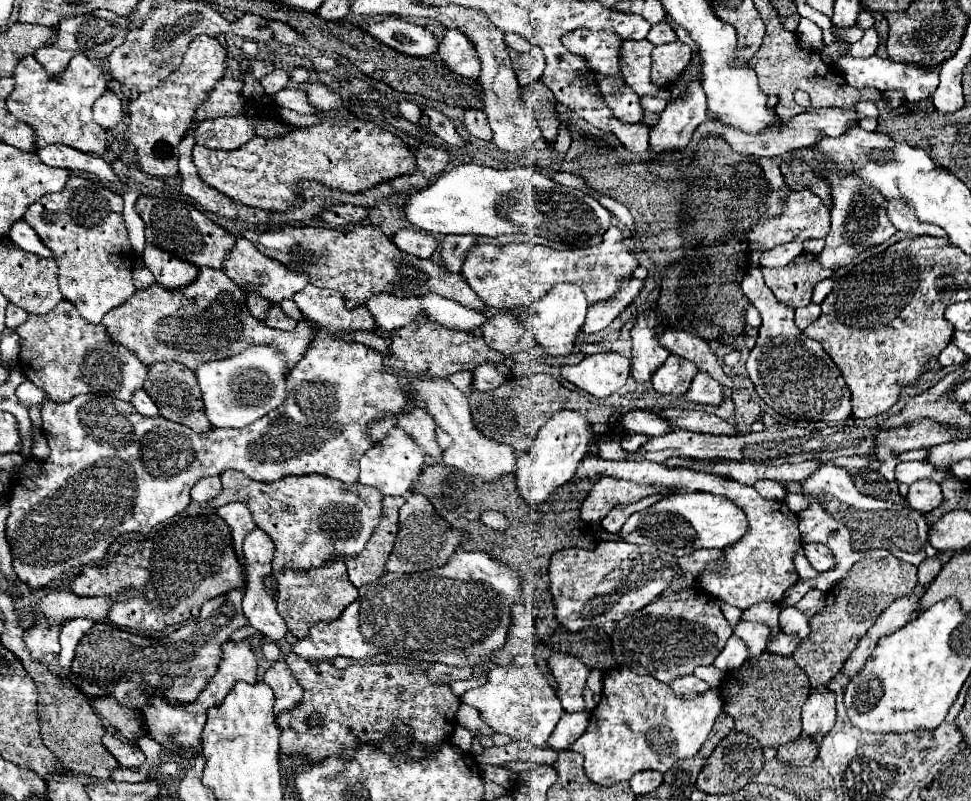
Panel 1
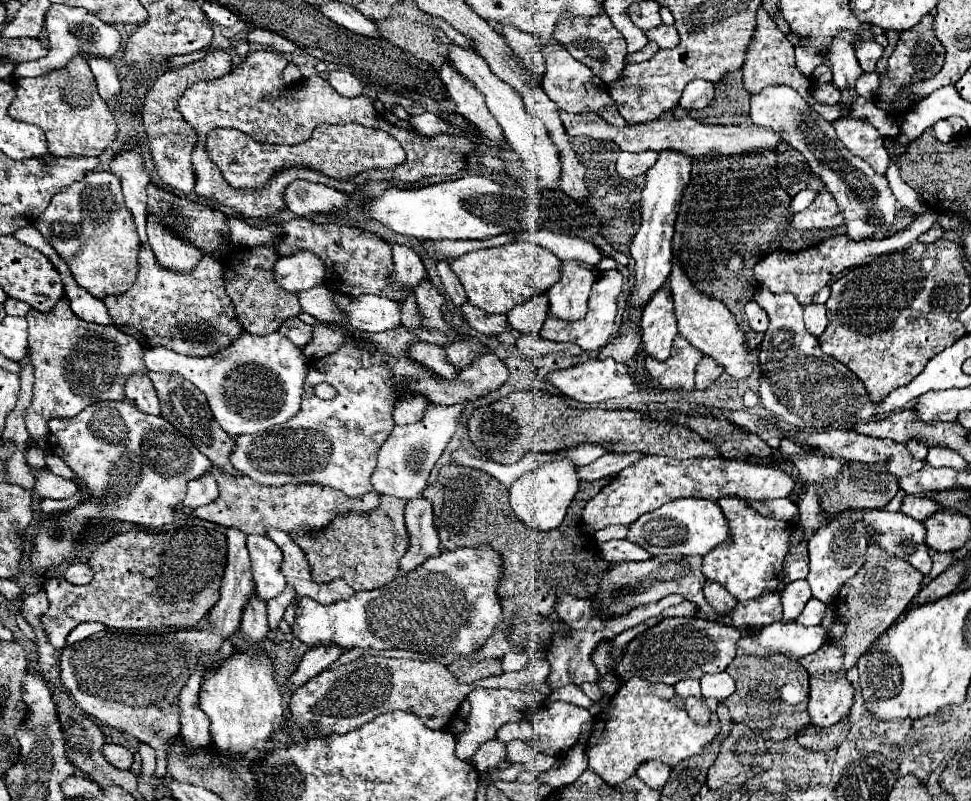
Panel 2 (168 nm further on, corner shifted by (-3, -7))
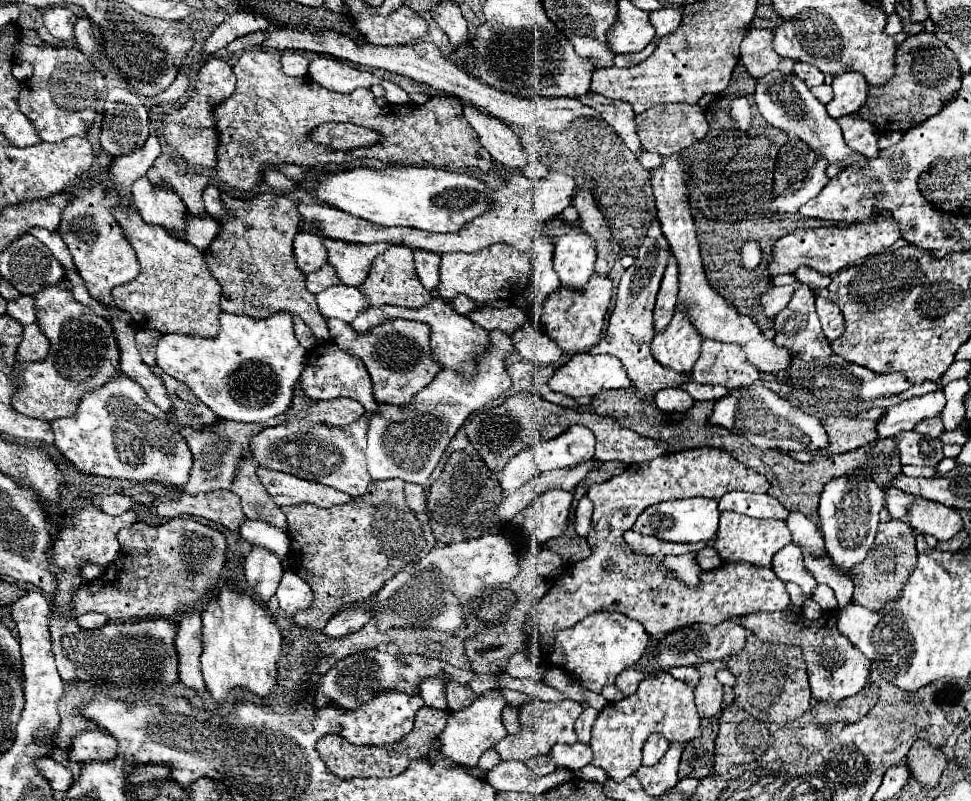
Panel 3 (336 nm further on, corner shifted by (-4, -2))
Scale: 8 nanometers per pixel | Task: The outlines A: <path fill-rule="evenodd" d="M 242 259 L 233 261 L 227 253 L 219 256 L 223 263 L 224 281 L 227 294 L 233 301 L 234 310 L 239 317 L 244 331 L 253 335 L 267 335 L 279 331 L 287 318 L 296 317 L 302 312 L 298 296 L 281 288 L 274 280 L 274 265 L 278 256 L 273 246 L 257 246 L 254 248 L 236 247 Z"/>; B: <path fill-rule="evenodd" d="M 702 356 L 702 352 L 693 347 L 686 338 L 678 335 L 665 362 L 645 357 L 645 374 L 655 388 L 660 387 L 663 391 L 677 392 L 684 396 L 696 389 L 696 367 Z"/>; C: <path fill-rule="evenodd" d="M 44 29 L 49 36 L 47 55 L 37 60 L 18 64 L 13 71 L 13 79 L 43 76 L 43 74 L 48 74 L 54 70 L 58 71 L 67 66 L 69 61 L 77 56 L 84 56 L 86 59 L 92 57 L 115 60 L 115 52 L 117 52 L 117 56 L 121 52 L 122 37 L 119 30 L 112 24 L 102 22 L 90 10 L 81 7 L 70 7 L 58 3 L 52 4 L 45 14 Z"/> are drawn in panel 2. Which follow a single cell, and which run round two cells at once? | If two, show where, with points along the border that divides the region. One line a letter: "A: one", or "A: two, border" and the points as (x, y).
A: one
B: one
C: one

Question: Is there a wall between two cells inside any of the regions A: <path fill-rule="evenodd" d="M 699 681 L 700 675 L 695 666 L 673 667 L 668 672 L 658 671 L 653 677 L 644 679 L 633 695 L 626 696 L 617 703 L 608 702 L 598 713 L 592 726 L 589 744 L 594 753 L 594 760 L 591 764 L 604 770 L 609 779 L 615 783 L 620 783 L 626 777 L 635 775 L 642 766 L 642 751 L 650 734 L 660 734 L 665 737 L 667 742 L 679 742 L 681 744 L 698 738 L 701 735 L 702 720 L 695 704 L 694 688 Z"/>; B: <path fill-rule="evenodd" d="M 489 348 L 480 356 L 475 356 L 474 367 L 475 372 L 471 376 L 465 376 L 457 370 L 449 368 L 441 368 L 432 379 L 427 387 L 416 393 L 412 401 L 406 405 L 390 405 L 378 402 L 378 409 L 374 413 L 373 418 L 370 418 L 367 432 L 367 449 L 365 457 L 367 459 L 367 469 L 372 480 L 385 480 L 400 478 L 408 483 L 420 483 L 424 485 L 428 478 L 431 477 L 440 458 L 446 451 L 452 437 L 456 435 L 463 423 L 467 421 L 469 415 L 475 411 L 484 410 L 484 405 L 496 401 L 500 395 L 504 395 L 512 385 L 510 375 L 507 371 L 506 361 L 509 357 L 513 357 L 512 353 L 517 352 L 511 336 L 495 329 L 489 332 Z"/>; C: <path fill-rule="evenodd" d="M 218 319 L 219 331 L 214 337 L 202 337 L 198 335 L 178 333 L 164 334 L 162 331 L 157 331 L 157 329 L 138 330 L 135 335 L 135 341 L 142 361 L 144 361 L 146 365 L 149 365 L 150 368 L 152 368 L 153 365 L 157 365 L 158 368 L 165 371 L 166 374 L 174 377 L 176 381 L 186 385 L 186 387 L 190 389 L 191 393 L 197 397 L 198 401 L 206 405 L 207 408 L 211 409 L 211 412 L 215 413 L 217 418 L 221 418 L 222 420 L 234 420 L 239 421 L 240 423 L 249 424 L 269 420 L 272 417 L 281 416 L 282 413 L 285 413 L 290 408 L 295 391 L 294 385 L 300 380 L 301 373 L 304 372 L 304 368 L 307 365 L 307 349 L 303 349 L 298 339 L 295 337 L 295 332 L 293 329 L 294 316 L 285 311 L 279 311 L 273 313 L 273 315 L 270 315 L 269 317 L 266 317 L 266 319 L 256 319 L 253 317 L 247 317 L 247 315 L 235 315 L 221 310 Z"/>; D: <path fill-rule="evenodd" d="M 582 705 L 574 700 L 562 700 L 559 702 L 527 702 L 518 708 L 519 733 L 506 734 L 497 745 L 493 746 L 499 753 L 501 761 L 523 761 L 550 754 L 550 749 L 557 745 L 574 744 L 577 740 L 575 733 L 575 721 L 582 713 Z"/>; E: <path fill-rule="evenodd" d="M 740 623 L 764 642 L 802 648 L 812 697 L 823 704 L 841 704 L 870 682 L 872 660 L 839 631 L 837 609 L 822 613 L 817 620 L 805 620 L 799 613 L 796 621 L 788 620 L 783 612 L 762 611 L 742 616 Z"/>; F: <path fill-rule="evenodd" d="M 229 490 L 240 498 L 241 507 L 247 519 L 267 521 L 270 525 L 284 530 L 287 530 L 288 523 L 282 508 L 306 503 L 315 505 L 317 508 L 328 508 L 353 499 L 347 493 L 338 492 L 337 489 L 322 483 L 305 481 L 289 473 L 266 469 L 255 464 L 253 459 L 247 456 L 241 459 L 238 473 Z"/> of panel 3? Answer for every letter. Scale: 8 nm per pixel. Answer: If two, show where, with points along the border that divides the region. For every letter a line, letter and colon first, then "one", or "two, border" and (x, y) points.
A: two, border (667, 672), (680, 680), (693, 688)
B: one
C: two, border (165, 334), (154, 345), (156, 364)
D: one
E: one
F: two, border (255, 464), (255, 474), (259, 482), (273, 502), (281, 508)

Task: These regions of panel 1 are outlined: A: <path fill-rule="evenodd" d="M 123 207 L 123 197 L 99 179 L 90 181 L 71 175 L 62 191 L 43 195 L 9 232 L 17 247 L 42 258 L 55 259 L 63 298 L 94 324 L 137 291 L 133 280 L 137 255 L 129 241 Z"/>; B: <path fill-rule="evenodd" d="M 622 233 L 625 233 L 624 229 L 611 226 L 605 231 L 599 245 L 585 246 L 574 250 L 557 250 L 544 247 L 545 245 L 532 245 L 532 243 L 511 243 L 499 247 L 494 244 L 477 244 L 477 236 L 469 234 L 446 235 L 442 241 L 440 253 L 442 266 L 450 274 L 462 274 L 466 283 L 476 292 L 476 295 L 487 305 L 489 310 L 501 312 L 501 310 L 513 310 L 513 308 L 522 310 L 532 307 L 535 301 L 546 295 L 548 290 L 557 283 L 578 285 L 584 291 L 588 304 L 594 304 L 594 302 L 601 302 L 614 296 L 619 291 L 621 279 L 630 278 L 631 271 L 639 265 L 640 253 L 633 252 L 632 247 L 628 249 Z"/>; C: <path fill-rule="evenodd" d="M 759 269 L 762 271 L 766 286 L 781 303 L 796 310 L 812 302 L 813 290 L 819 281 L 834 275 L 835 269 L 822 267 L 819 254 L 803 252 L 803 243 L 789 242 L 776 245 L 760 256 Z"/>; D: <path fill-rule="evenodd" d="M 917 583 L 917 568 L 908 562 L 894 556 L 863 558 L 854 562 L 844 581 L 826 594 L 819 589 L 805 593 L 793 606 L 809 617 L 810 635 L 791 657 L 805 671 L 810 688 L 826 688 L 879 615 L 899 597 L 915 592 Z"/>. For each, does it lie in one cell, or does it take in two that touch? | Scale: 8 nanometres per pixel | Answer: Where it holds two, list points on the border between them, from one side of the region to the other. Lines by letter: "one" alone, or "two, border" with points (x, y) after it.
A: two, border (24, 218), (23, 220), (52, 253), (53, 258)
B: two, border (476, 244), (465, 253), (462, 259), (461, 273)
C: two, border (802, 252), (794, 256), (783, 266), (770, 267), (760, 265)
D: two, border (825, 594), (823, 608), (809, 618)

